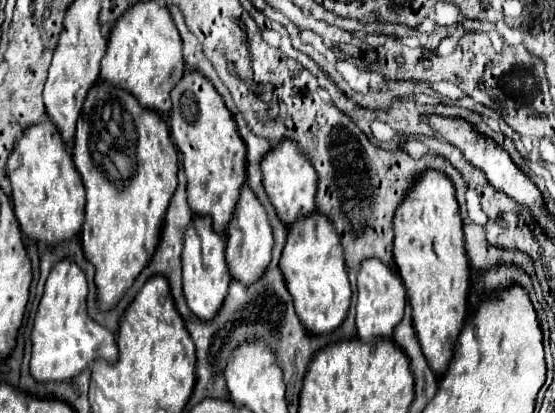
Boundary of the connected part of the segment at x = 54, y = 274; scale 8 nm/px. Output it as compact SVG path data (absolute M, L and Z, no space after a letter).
M71 256L57 262L45 282L45 292L37 308L31 330L31 376L35 382L63 382L77 376L89 362L103 358L111 364L117 360L117 340L111 330L97 324L87 312L85 272Z

